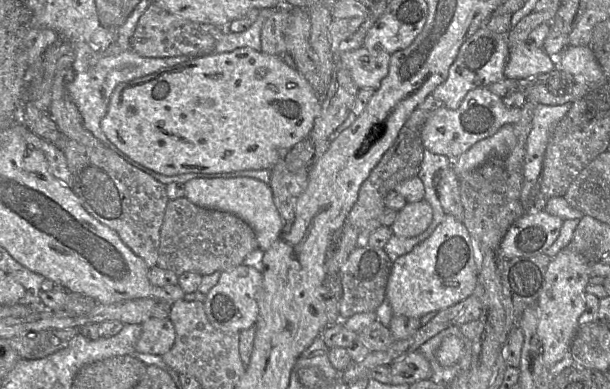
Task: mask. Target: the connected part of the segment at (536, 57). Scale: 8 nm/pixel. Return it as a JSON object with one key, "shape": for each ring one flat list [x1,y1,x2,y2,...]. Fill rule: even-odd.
{"shape":[[525,41,510,46,504,74,506,78,525,80,550,72,556,66,556,58,548,55,543,48,531,46]]}

